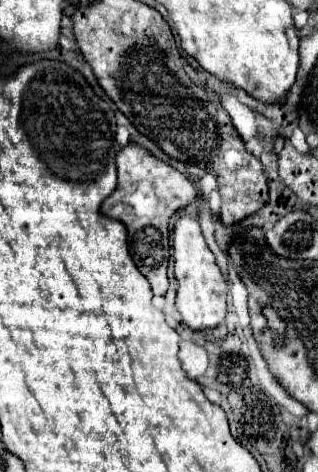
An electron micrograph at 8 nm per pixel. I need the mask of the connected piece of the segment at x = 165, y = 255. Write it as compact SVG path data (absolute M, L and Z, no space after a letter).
M129 143L117 153L117 189L109 195L103 205L101 213L105 217L117 219L127 227L127 241L133 263L137 269L149 279L151 289L155 295L165 295L169 289L167 279L167 259L169 259L169 219L179 207L189 205L195 201L195 187L193 183L173 169L171 165L155 159L143 147Z

